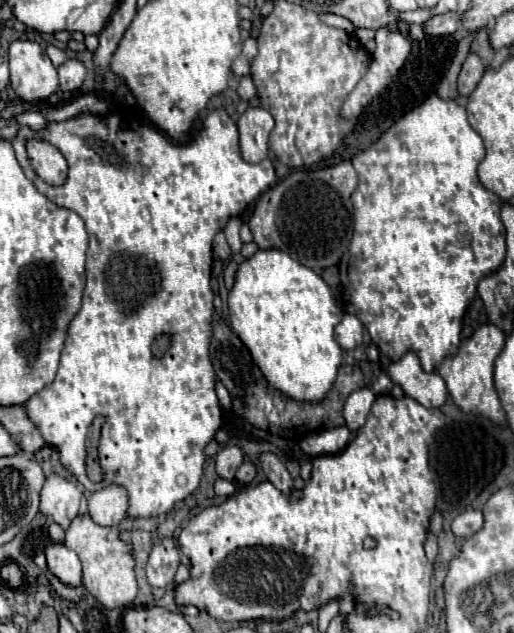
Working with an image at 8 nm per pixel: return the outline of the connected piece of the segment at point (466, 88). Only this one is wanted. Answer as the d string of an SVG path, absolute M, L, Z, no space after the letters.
M470 52L468 58L466 58L466 62L462 64L462 72L458 76L458 90L460 90L462 96L470 96L474 92L476 84L484 76L484 70L486 68L484 68L482 60L478 58L478 54Z

